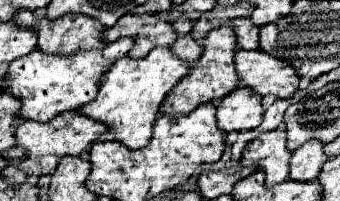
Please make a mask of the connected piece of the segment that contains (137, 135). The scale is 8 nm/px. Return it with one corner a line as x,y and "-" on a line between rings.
157,46
149,52
149,56
139,60
129,56
119,58
111,66
111,70
105,72
105,76
101,78
97,98
91,104
83,106
81,112
85,112
85,116
93,120
105,122
117,142
123,142
133,150
143,148
149,144
153,136
153,124
157,120
161,102
173,90
173,86
185,74
189,74
189,70
191,70
189,62
177,58
171,52
171,46

